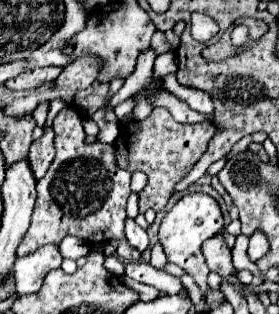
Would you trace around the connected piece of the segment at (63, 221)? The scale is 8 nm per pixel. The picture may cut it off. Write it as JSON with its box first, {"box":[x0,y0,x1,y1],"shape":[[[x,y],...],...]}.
{"box":[18,106,140,260],"shape":[[[66,106],[54,118],[56,132],[56,158],[46,176],[38,180],[38,200],[32,212],[32,224],[18,246],[18,256],[36,252],[46,244],[60,244],[66,236],[76,236],[88,244],[106,244],[116,240],[116,254],[124,260],[138,260],[140,252],[128,244],[124,236],[126,200],[130,196],[130,172],[122,170],[116,162],[114,144],[86,144],[82,126],[84,114],[74,106]]]}

